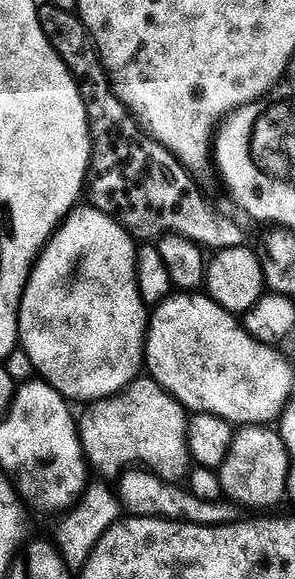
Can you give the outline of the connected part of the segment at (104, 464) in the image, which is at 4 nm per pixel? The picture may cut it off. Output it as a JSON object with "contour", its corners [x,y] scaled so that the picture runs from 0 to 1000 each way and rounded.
{"contour":[[[461,653],[359,691],[325,691],[264,727],[268,762],[281,767],[281,786],[305,807],[349,822],[427,817],[447,805],[481,805],[495,813],[525,817],[553,829],[607,832],[644,817],[654,807],[647,779],[634,775],[637,706],[624,705],[590,684],[508,653]]]}

